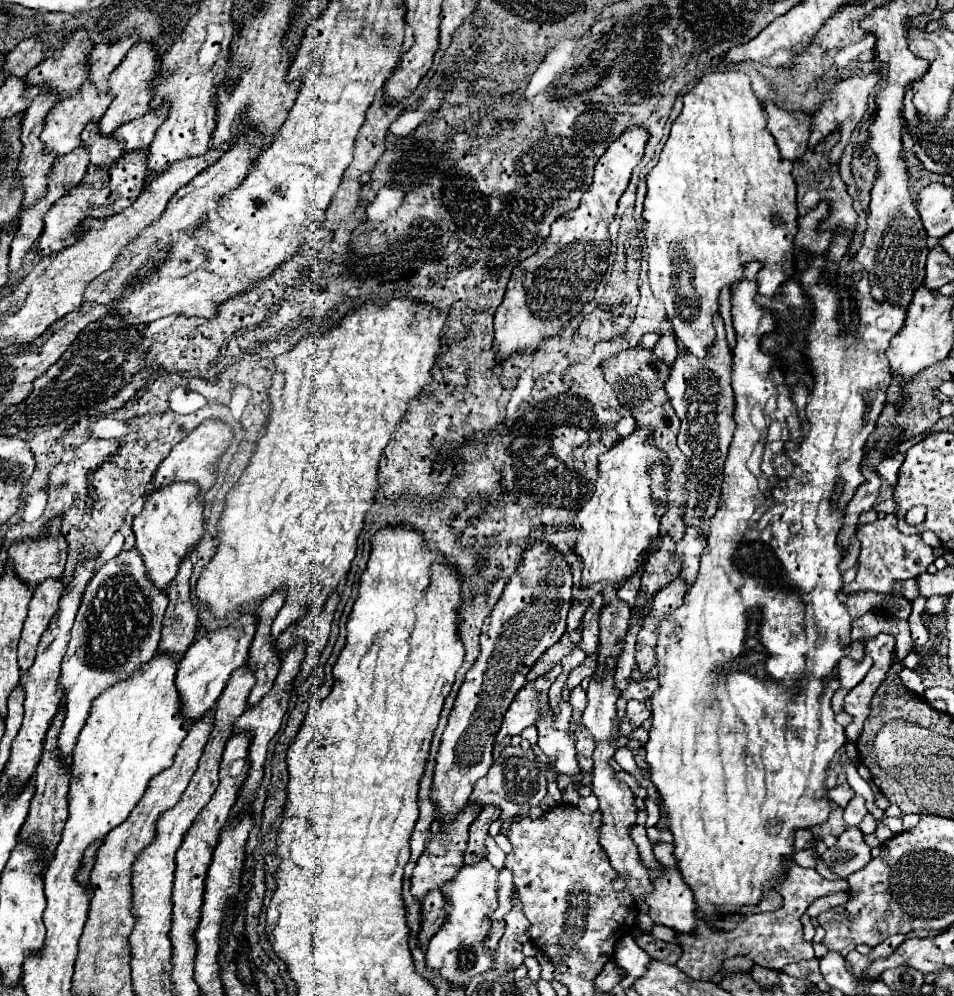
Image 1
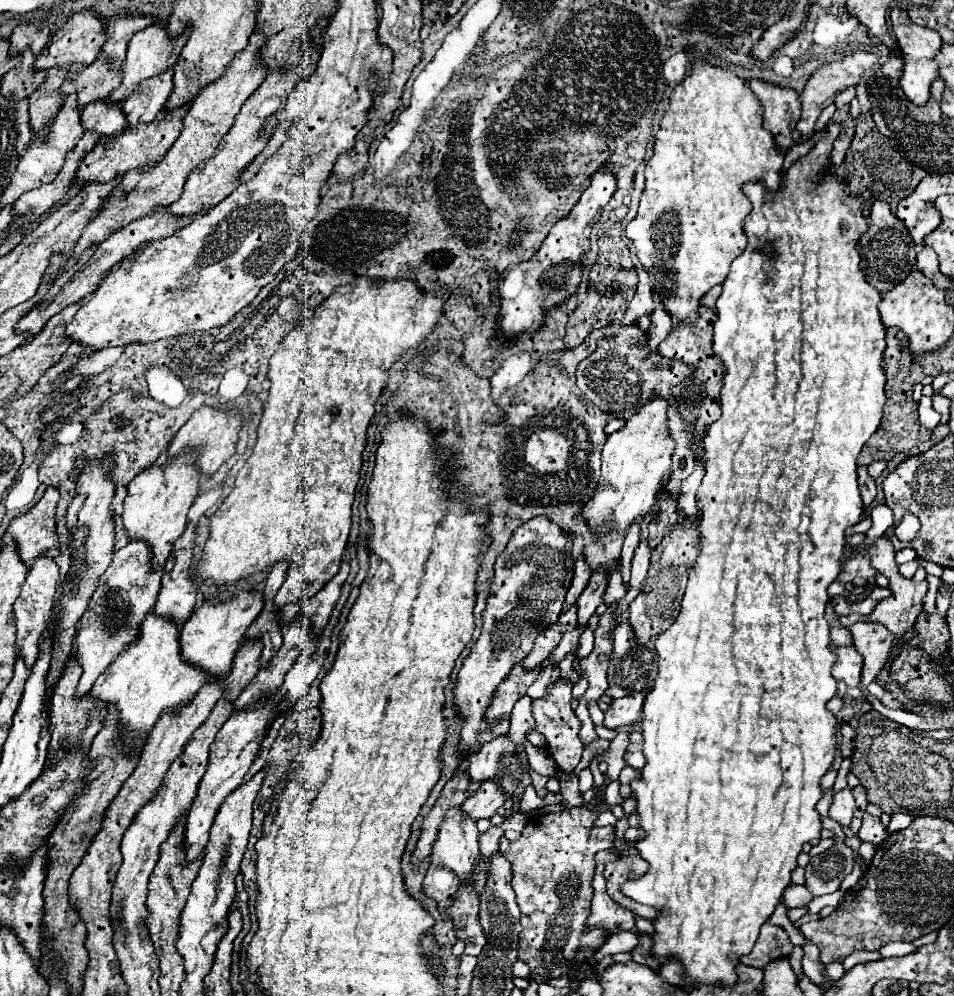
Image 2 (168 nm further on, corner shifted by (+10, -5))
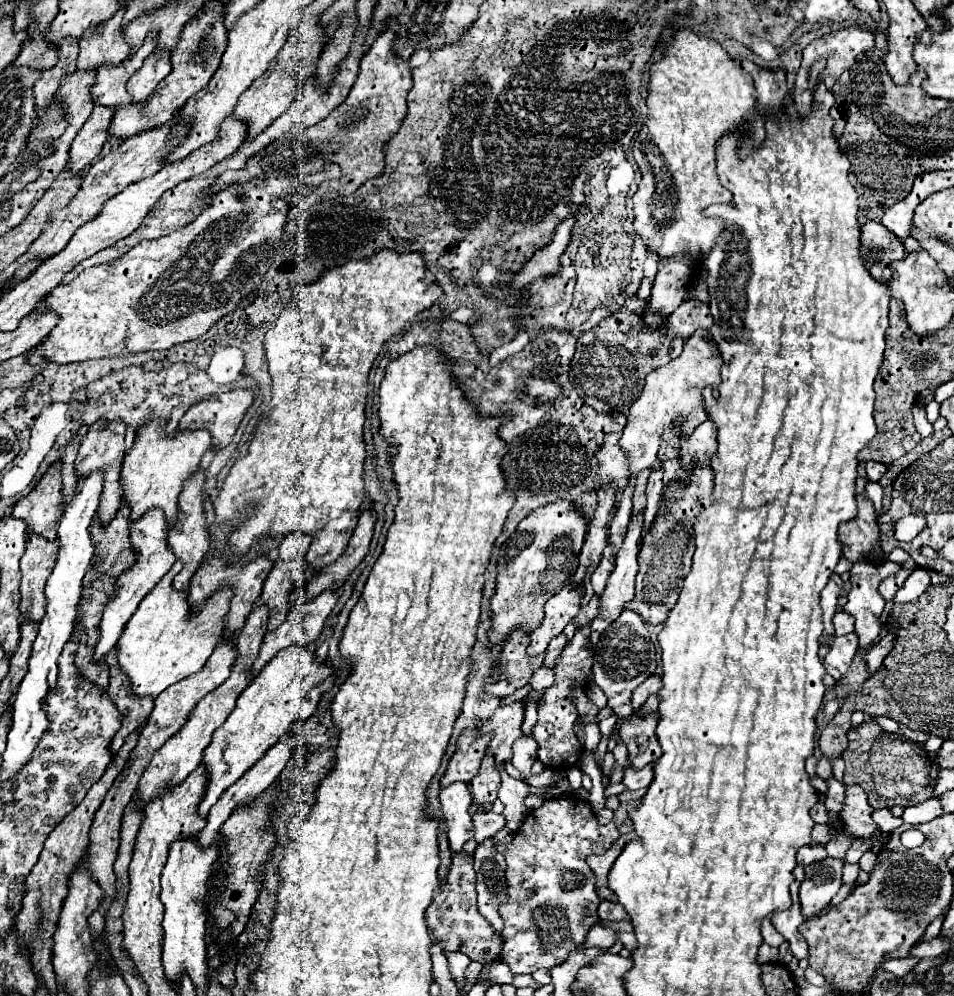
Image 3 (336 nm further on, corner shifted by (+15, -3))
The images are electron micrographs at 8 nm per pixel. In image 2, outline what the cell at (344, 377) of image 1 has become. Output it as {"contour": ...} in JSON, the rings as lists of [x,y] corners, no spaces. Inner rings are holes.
{"contour":[[[406,277],[406,279],[398,279],[394,283],[386,283],[386,285],[374,285],[374,283],[366,283],[366,279],[358,279],[354,281],[354,285],[346,285],[346,287],[338,287],[318,309],[316,315],[312,319],[304,319],[300,321],[300,325],[296,325],[278,345],[276,353],[270,357],[270,367],[268,367],[268,381],[270,381],[270,389],[268,389],[268,399],[264,403],[264,411],[262,411],[262,419],[258,425],[258,441],[252,449],[250,459],[244,463],[244,467],[238,471],[236,477],[236,485],[232,489],[232,493],[222,501],[222,505],[210,515],[210,537],[204,545],[202,551],[202,559],[196,567],[196,581],[210,581],[214,585],[234,585],[240,579],[248,579],[260,571],[270,569],[272,565],[276,565],[278,561],[288,561],[288,575],[284,585],[278,591],[278,601],[276,601],[276,611],[282,611],[284,605],[288,603],[296,603],[300,599],[309,599],[314,596],[340,569],[342,563],[342,555],[346,549],[346,541],[348,541],[348,533],[350,533],[350,509],[354,503],[354,493],[356,493],[356,485],[360,479],[360,467],[362,467],[362,451],[366,447],[366,429],[376,413],[376,403],[386,387],[386,381],[390,379],[390,369],[396,361],[400,361],[400,357],[408,351],[418,347],[430,333],[434,333],[434,327],[438,323],[438,317],[442,315],[442,301],[434,295],[428,295],[424,291],[420,291],[414,285],[414,277]]]}

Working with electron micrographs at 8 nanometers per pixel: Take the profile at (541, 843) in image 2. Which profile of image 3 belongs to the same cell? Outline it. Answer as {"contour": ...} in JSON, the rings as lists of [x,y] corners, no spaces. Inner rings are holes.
{"contour":[[[559,795],[545,799],[539,809],[529,811],[527,819],[515,831],[509,845],[497,845],[497,849],[505,855],[507,861],[507,901],[499,907],[499,915],[503,919],[501,937],[505,939],[503,961],[509,965],[513,975],[531,975],[537,969],[551,969],[557,963],[565,963],[569,953],[585,941],[591,925],[599,919],[595,875],[587,867],[585,859],[591,853],[605,853],[617,839],[619,831],[615,823],[599,825],[591,805],[583,803],[583,799],[579,799],[577,795]]]}

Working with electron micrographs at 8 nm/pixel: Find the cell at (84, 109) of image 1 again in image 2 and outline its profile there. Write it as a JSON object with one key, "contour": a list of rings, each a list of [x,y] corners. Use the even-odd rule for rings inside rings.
{"contour":[[[98,57],[94,65],[86,65],[86,69],[70,69],[66,81],[60,87],[60,97],[64,101],[74,93],[78,97],[78,109],[82,111],[86,105],[110,97],[110,93],[118,87],[120,75],[122,73],[112,71],[110,65]]]}

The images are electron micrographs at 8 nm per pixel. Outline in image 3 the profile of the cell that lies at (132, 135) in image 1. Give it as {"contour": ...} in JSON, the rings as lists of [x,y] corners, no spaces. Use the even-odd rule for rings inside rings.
{"contour":[[[153,51],[141,65],[141,69],[129,79],[129,93],[133,95],[135,103],[145,101],[153,89],[157,87],[157,83],[161,79],[165,79],[171,71],[171,61],[169,61],[169,51]]]}

